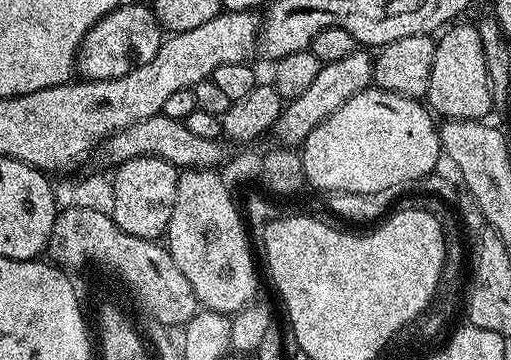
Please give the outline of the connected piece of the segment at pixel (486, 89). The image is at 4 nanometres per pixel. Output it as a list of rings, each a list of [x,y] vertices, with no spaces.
[[[465,22],[446,27],[436,37],[435,62],[424,99],[428,107],[445,120],[485,120],[493,112],[493,106],[483,43],[480,41],[476,23],[461,23]]]

